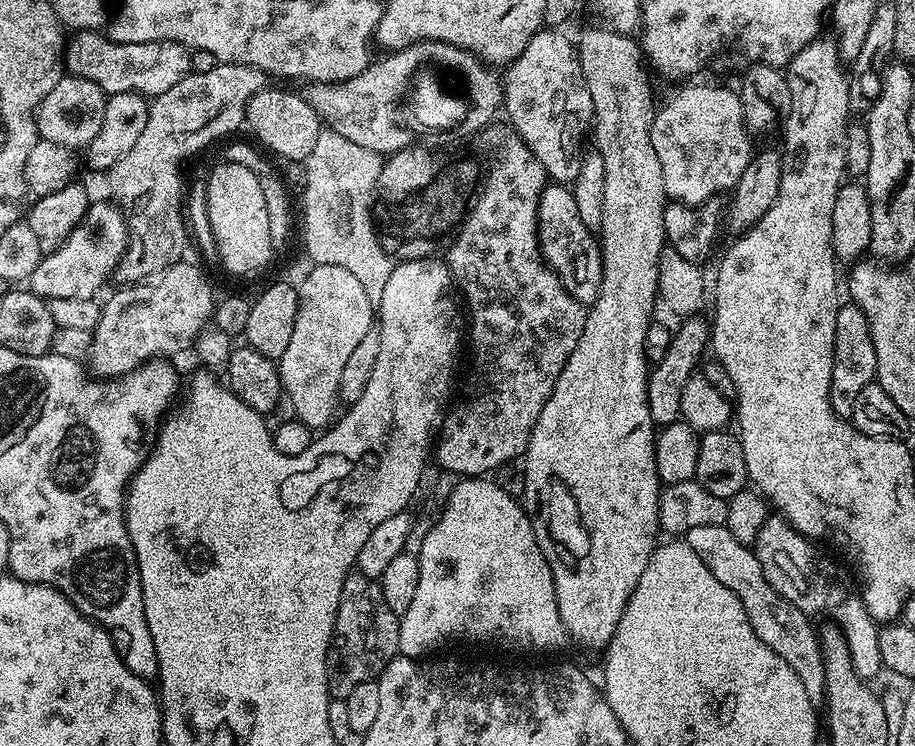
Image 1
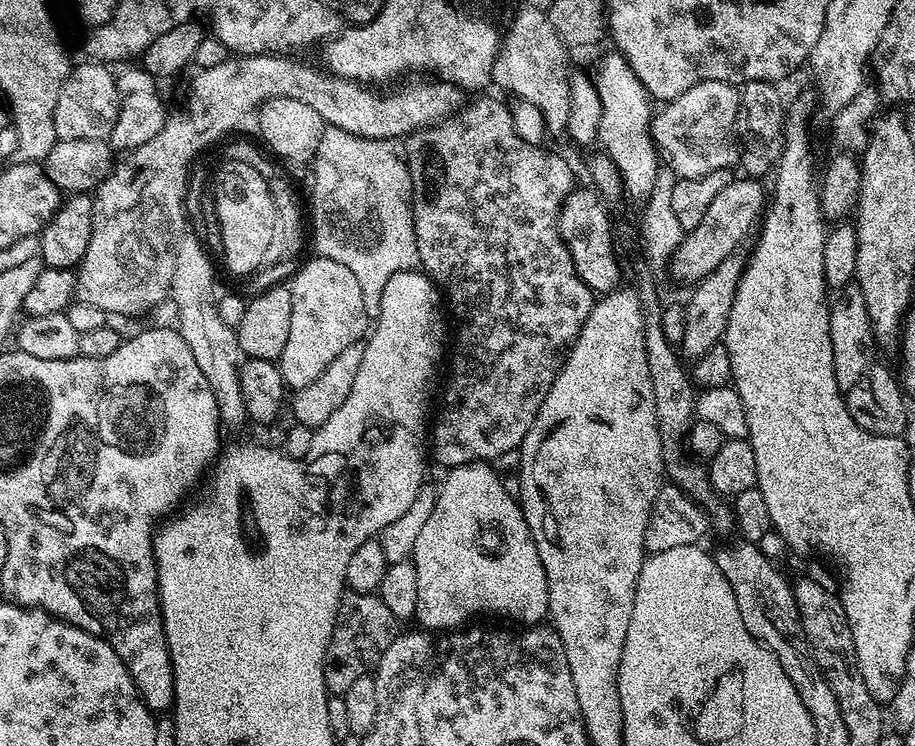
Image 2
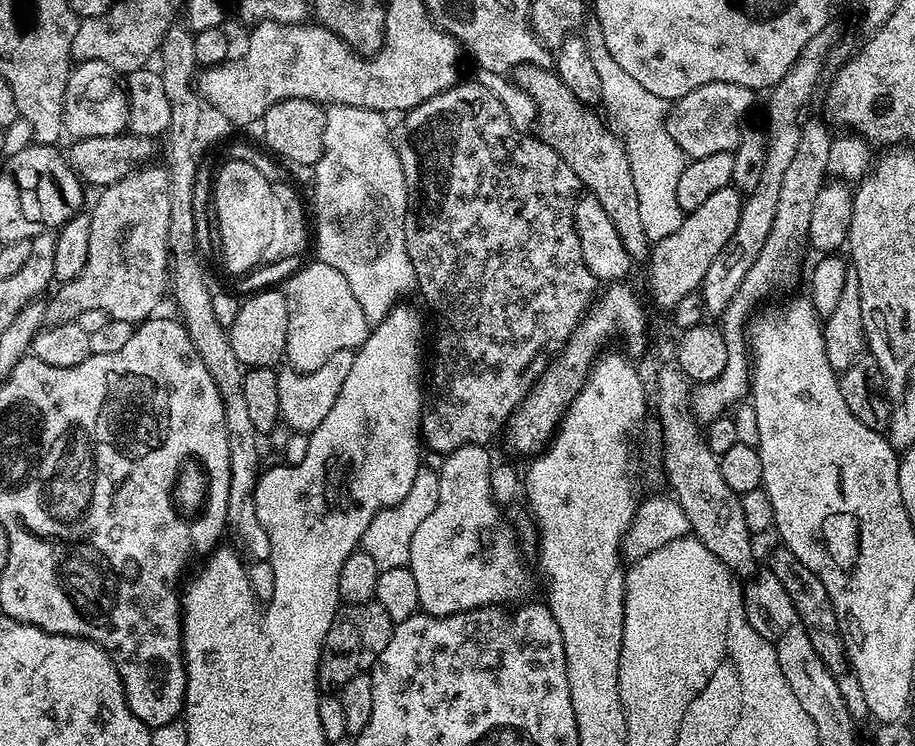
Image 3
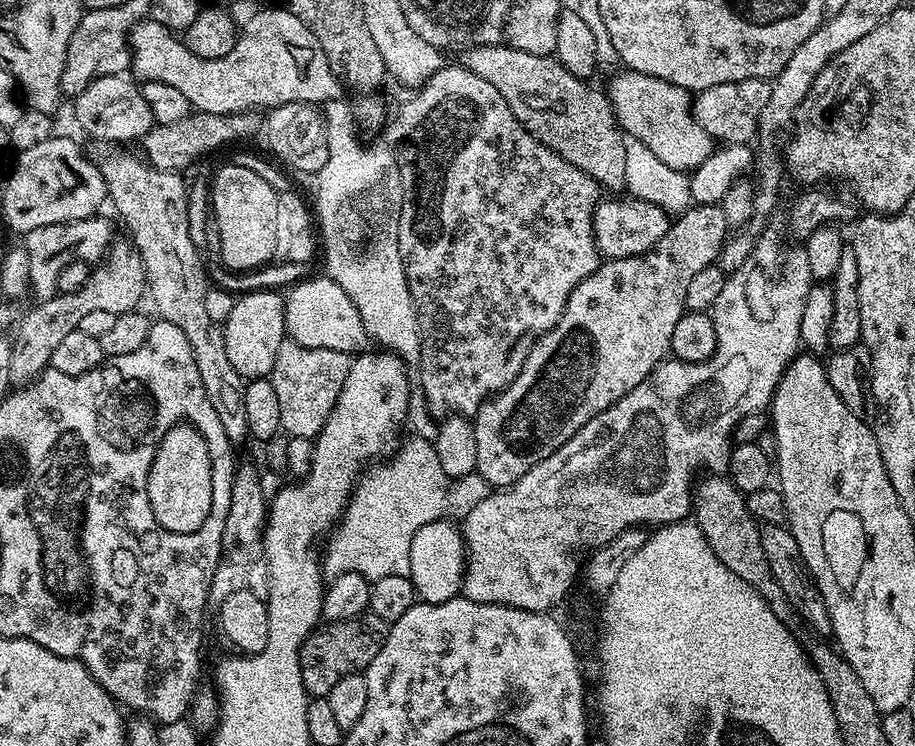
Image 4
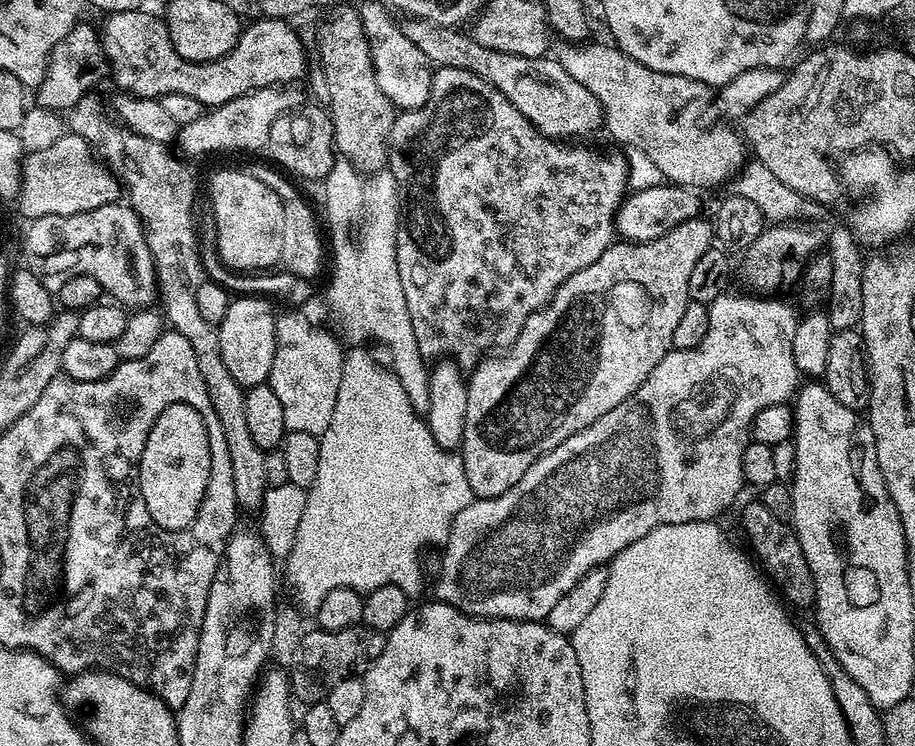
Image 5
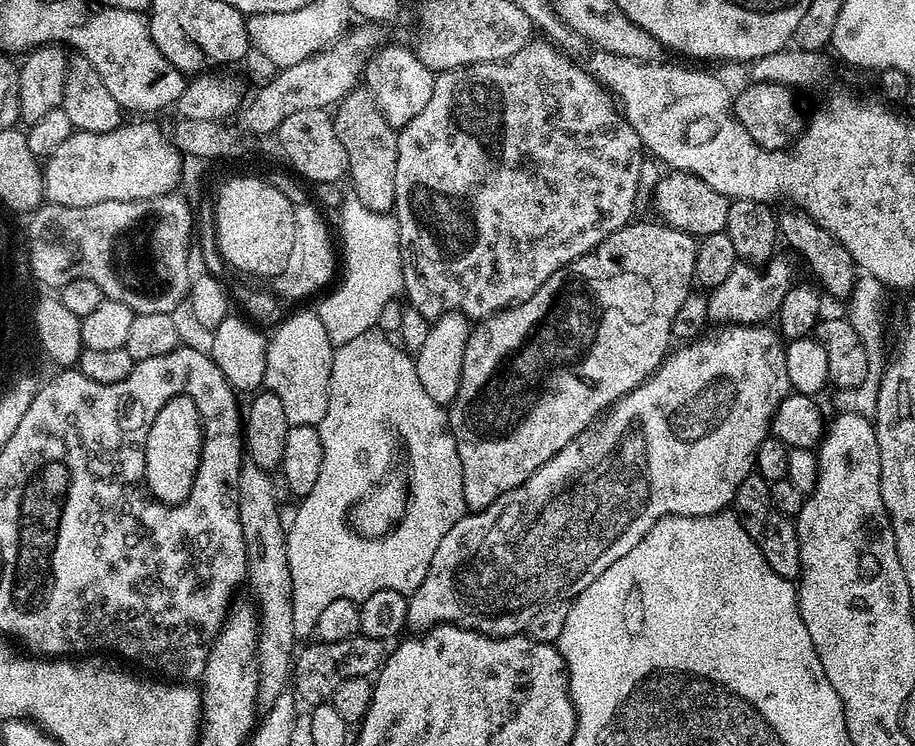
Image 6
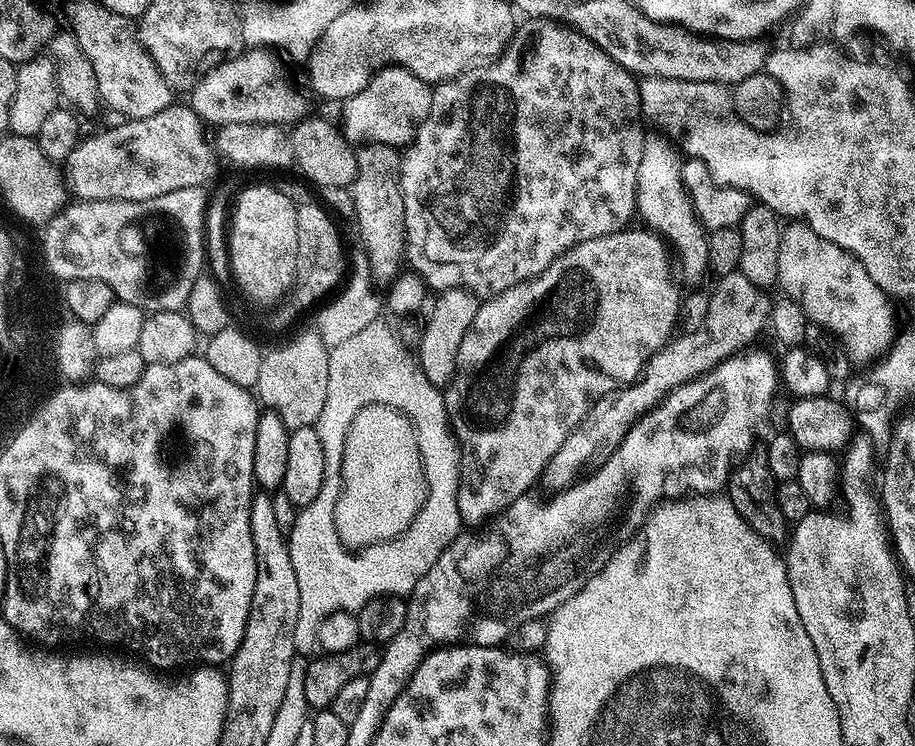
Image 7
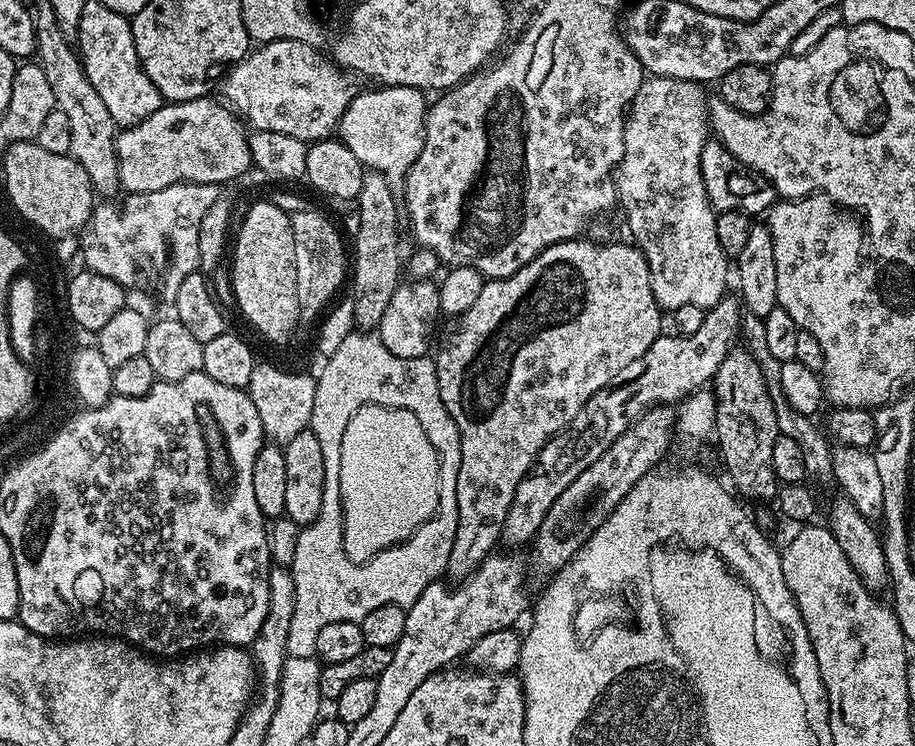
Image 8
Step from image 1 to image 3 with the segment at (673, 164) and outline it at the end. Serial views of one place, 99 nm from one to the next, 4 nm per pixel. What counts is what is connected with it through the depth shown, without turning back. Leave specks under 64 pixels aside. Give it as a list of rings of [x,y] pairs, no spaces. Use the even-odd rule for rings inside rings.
[[[710,82],[706,86],[698,86],[698,90],[690,90],[690,94],[671,105],[666,121],[668,134],[685,157],[693,160],[710,154],[733,153],[742,143],[740,123],[752,108],[752,96],[753,89],[734,82]]]

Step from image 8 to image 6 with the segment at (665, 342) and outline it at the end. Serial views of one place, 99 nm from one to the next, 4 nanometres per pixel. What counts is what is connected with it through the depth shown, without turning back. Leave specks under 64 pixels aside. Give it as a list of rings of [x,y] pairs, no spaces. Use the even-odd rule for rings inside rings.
[[[780,254],[773,255],[763,266],[738,262],[723,280],[722,286],[707,293],[709,321],[716,326],[764,324],[771,321],[782,306],[782,298],[786,298],[786,290],[790,290],[793,283],[792,264],[783,260]]]

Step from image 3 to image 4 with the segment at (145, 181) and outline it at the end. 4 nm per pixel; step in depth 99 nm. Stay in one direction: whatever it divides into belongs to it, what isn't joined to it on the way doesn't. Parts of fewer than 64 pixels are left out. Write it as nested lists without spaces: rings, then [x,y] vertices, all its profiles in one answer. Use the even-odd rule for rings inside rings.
[[[127,239],[115,241],[110,255],[99,266],[93,267],[92,276],[77,292],[52,294],[49,300],[36,304],[19,321],[20,337],[15,337],[10,358],[9,385],[31,384],[52,363],[54,349],[66,334],[79,328],[82,318],[95,308],[109,308],[114,313],[131,312],[146,296],[144,263],[139,252]]]

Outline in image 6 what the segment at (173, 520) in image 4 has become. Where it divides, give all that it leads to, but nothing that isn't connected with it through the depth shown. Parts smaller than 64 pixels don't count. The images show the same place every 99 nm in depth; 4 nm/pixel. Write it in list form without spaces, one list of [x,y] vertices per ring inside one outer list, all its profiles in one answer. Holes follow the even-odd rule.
[[[173,399],[173,401],[169,402],[168,404],[161,409],[161,413],[154,418],[154,425],[149,437],[149,445],[146,453],[146,476],[147,482],[150,483],[151,490],[146,490],[146,492],[153,492],[154,494],[158,495],[160,501],[164,504],[180,504],[182,501],[185,500],[186,495],[190,492],[191,483],[194,480],[194,473],[197,470],[198,466],[198,458],[201,457],[201,442],[203,440],[203,428],[201,426],[200,419],[198,418],[198,409],[195,405],[192,405],[191,400],[185,399]]]

